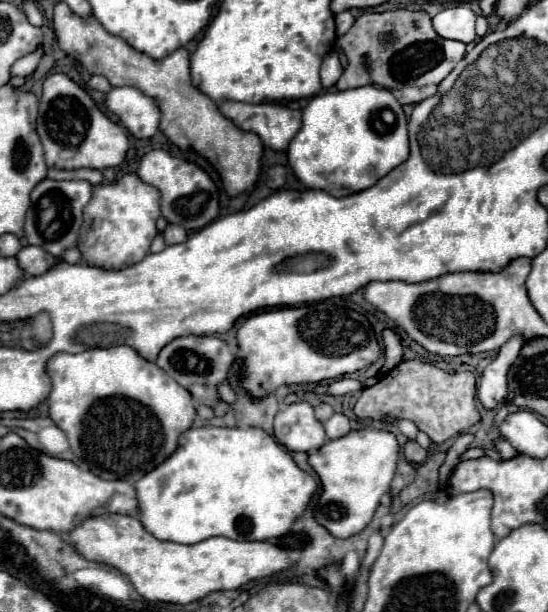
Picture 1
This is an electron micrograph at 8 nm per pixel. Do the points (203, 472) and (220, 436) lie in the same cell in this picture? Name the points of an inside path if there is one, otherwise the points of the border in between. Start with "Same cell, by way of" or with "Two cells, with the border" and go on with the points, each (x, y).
Same cell, by way of (212, 453)

